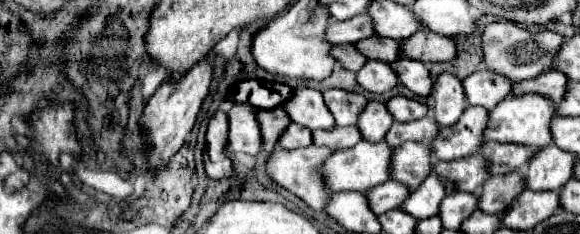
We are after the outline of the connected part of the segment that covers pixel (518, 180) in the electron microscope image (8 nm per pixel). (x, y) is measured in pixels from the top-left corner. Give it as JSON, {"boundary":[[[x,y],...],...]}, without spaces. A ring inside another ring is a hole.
{"boundary":[[[519,173],[493,175],[483,183],[483,191],[479,195],[479,211],[483,213],[499,213],[511,205],[511,201],[525,189],[523,177]]]}

